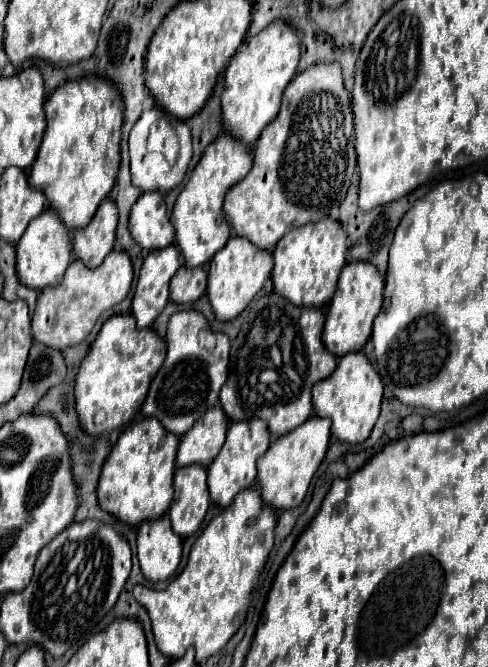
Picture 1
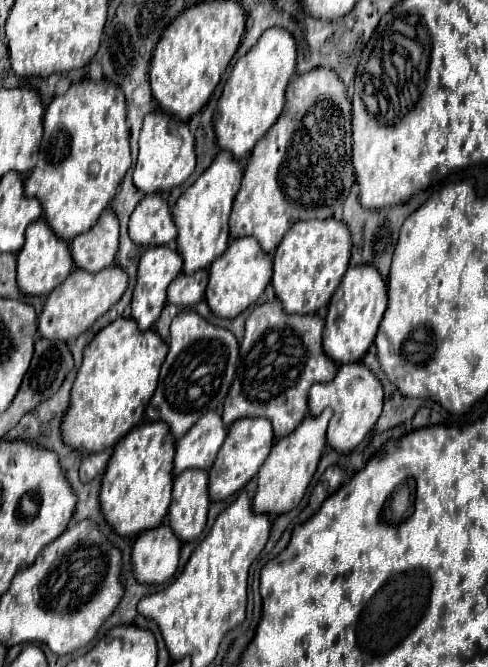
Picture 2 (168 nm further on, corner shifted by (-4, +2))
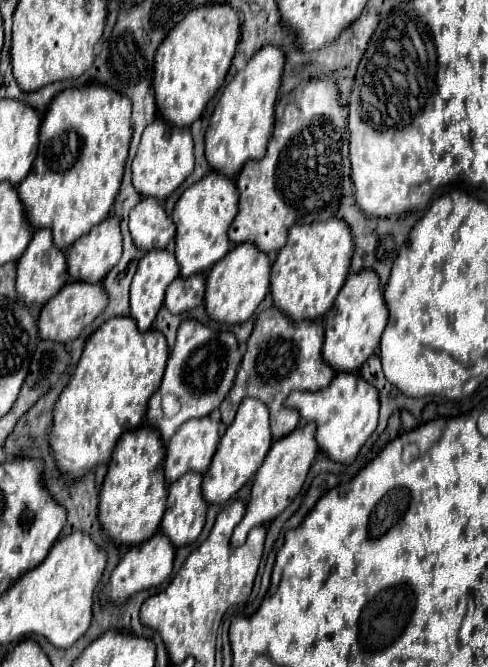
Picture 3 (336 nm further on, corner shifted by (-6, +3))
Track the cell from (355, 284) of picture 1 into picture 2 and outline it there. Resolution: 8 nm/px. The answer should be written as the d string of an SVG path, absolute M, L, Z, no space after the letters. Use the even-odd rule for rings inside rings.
M360 264L360 266L348 268L348 272L344 274L342 284L336 292L336 298L344 302L344 308L338 314L330 308L330 314L326 318L326 328L324 328L324 350L338 364L358 362L358 360L362 360L362 356L374 342L380 320L388 308L386 282L374 266Z

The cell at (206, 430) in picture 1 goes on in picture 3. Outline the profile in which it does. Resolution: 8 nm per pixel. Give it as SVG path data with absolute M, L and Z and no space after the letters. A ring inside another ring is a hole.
M200 417L184 421L166 445L166 481L172 483L190 471L204 473L212 461L212 455L216 453L218 441L218 423L214 419Z

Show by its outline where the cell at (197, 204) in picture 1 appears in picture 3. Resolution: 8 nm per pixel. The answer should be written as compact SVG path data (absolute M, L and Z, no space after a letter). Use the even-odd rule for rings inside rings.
M210 171L198 183L188 187L178 199L172 221L176 223L176 259L180 263L180 277L194 273L208 273L208 269L220 261L228 249L228 227L238 213L238 189L232 179L224 179L220 173Z

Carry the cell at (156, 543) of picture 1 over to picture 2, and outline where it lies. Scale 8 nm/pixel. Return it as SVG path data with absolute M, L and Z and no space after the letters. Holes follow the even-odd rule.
M160 524L158 528L138 534L132 546L132 564L138 582L162 584L176 574L180 558L180 540L170 526Z

